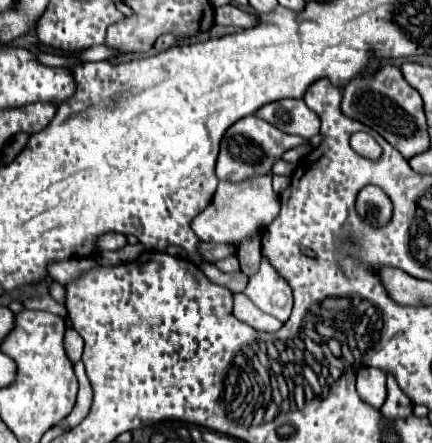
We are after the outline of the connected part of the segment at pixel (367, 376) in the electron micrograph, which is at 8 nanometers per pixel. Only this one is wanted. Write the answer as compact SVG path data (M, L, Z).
M362 366L356 388L360 398L378 410L386 400L386 374L378 368Z

